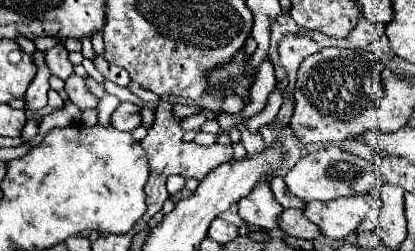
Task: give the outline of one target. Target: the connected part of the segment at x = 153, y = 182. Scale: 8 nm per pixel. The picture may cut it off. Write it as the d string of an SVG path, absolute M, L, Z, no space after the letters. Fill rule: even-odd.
M159 101L159 107L155 111L155 123L153 127L147 131L145 139L141 141L141 147L147 153L149 159L149 179L145 183L145 195L147 195L147 213L137 221L137 229L145 229L147 221L161 211L161 205L167 199L167 189L165 189L165 181L169 175L177 173L183 177L193 177L193 179L203 179L207 173L211 173L213 169L217 169L219 165L227 163L233 159L233 147L231 145L211 145L211 147L201 147L197 143L185 143L183 139L183 129L181 129L181 119L177 119L171 113L171 105L167 101Z

